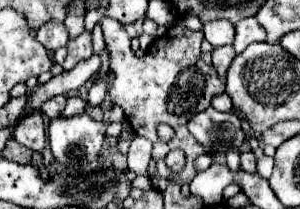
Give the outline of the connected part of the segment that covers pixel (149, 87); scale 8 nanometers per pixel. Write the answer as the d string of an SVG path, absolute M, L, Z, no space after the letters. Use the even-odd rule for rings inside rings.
M105 16L100 20L100 24L104 41L107 42L107 48L111 54L111 72L115 74L111 88L109 88L109 96L111 96L113 104L123 108L135 134L145 136L147 140L153 142L153 160L157 162L157 174L151 178L153 186L163 192L165 184L169 180L173 180L177 184L189 184L193 180L193 176L197 174L193 160L199 154L205 154L209 150L201 148L201 144L187 132L185 124L195 110L197 112L205 110L211 104L213 96L225 92L225 82L219 80L215 68L207 66L201 60L203 32L193 32L193 30L177 24L171 30L167 30L161 38L155 38L149 44L147 52L141 58L137 58L131 52L130 37L118 21ZM191 96L197 96L195 108L191 108L187 102L187 98L191 98ZM159 124L169 124L175 130L175 136L171 138L171 142L167 142L167 144L159 142L159 134L157 134ZM175 148L185 152L185 168L181 172L173 172L165 164L167 152L171 152Z

